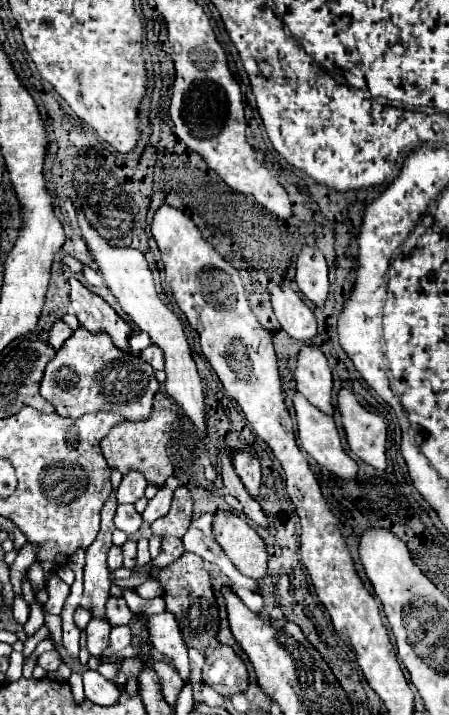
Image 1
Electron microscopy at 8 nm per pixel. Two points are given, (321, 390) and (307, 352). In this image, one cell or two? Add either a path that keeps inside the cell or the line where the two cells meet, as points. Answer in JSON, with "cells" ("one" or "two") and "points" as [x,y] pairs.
{"cells":"one","points":[[318,379]]}

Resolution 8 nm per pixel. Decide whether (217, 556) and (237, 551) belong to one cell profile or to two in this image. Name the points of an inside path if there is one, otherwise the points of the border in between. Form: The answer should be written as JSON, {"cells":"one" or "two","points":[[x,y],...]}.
{"cells":"two","points":[[213,535],[214,539],[224,550],[224,553],[228,556],[228,559],[236,566],[236,569],[257,582]]}

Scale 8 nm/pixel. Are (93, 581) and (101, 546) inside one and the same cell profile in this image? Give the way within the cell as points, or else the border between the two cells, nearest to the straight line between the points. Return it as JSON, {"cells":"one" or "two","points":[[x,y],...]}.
{"cells":"one","points":[[94,562]]}

